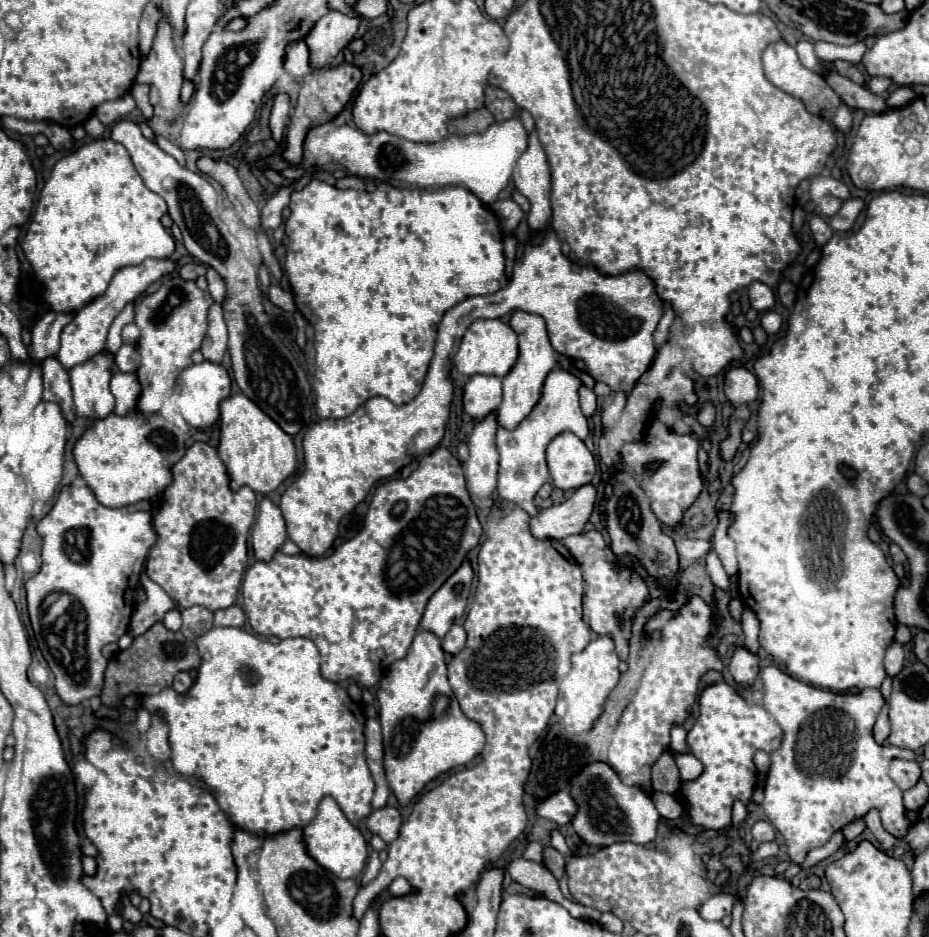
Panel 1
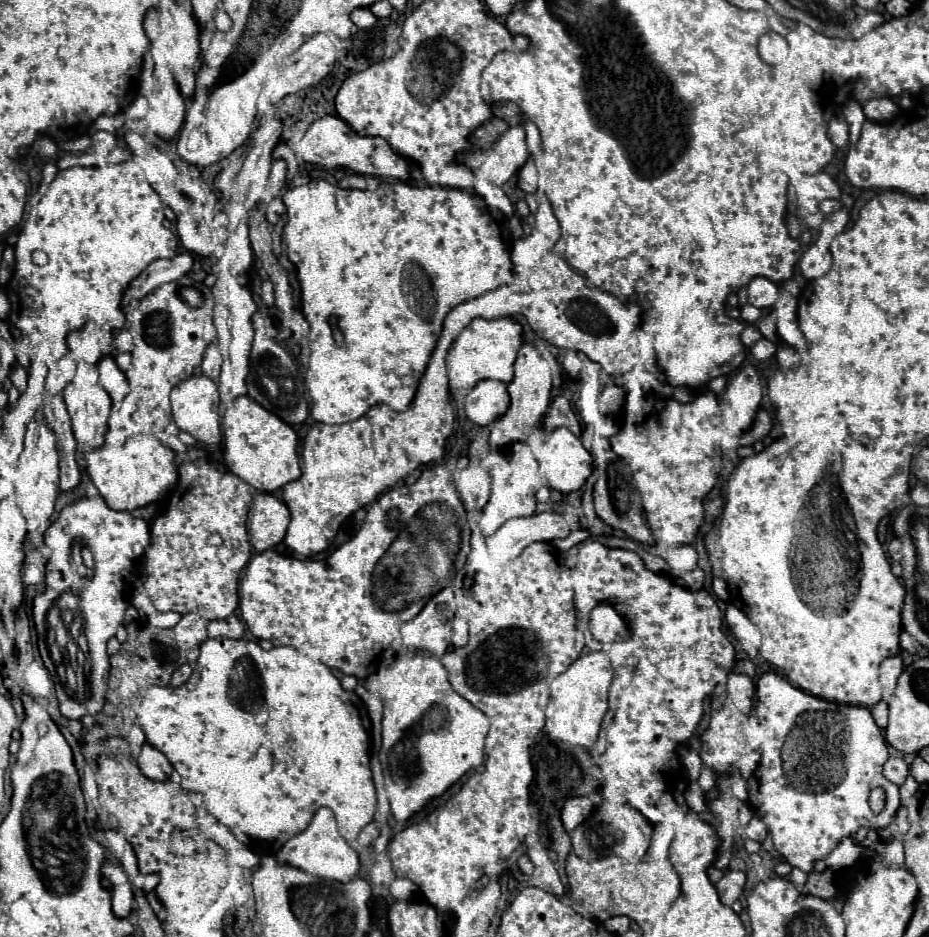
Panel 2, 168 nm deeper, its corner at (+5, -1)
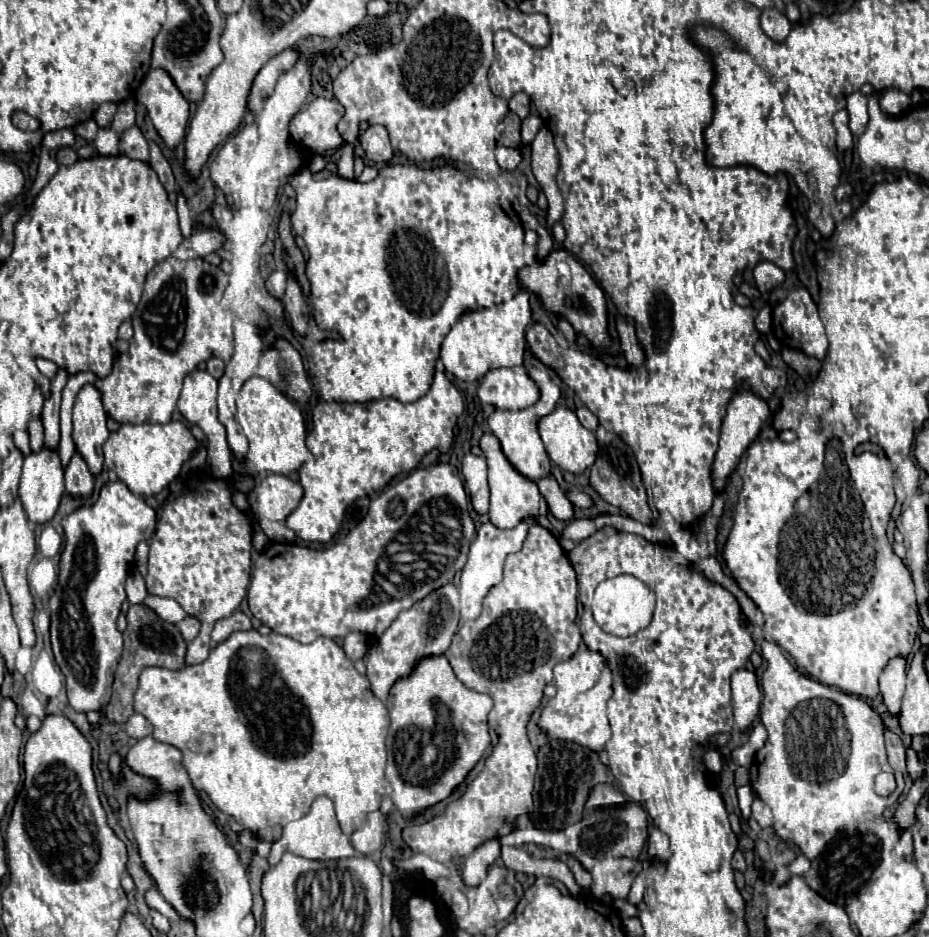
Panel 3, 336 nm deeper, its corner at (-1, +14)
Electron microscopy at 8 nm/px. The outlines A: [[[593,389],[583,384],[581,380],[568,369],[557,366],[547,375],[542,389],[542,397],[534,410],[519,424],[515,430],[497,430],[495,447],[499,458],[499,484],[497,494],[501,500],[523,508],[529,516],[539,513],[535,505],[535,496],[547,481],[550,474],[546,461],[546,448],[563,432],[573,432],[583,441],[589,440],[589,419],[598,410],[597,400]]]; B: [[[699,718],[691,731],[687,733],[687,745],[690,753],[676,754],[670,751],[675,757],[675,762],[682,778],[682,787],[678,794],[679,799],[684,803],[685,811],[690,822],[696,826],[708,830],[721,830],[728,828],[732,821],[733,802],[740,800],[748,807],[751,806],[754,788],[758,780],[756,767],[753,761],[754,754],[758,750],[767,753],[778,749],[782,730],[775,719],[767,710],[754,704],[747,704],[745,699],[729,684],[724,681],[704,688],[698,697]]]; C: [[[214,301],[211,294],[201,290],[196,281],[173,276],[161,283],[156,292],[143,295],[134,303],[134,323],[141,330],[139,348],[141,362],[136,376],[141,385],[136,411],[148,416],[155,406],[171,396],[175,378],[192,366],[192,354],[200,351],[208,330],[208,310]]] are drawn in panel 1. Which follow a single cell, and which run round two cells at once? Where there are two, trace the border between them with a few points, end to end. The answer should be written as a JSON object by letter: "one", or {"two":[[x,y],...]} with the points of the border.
{"A":{"two":[[581,382],[578,387],[578,404],[582,414],[588,420]]},"B":{"two":[[690,753],[699,760],[703,770],[695,779],[683,782]]},"C":"one"}

